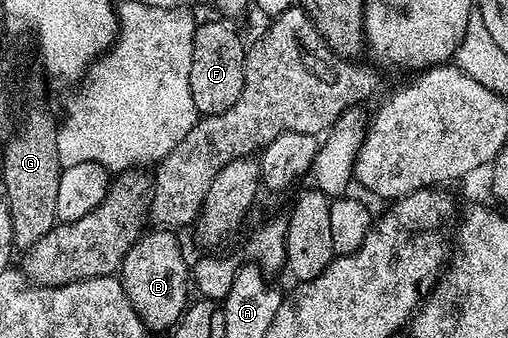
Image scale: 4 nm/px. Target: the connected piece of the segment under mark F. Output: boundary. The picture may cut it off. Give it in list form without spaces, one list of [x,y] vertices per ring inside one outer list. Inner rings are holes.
[[[207,20],[198,25],[193,38],[193,62],[189,70],[189,90],[193,90],[193,106],[203,116],[225,114],[237,98],[241,98],[241,86],[245,86],[243,54],[245,43],[230,28],[228,21]]]

